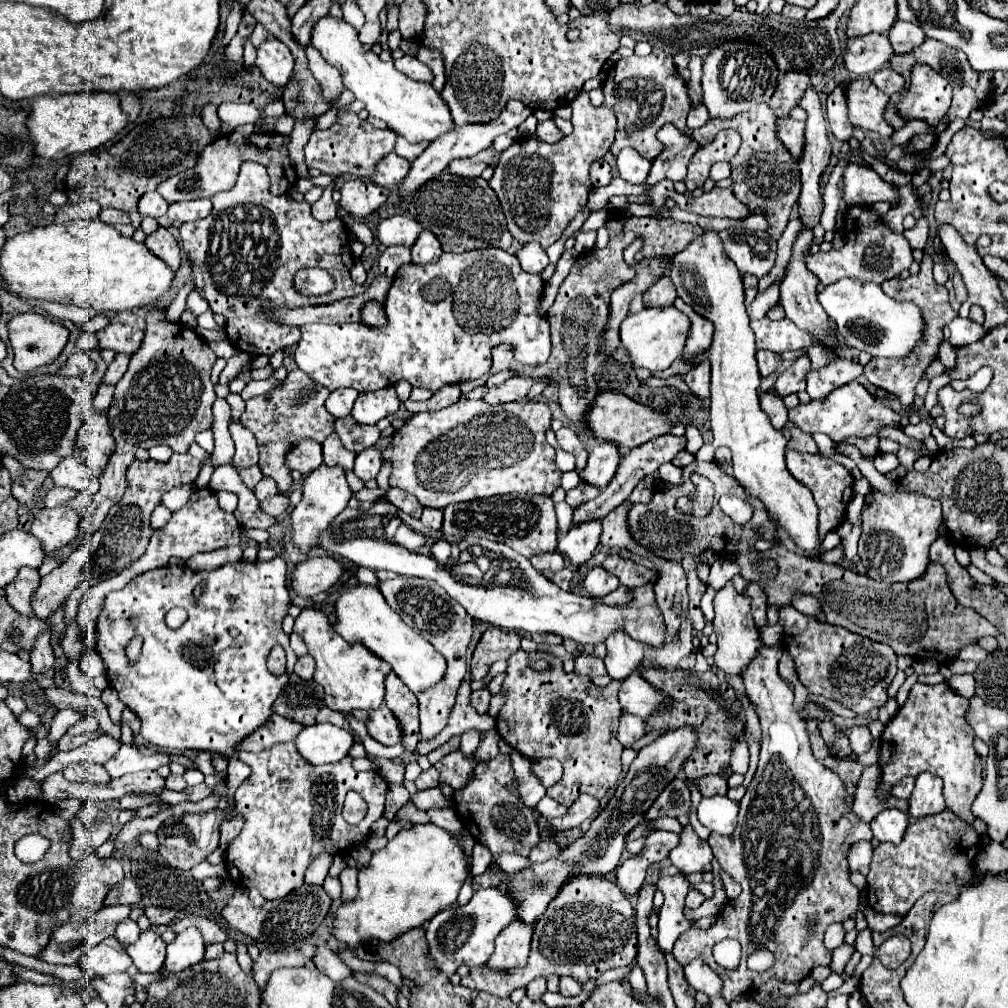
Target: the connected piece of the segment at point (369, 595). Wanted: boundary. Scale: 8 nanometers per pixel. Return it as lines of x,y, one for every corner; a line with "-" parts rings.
356,584
352,588
346,588
336,600
334,600
334,630
348,640
348,644
360,642
366,646
370,652
374,652
378,658
386,660
392,670
398,674
398,678
414,692
418,694
420,690
436,684
438,680
444,678
446,672
446,660
438,650
432,648
428,640
424,640
418,632
408,628
402,618
386,604
384,596
376,586
366,586
366,584

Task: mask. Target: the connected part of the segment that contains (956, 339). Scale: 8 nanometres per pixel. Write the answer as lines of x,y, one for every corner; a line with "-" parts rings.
956,316
950,322
950,332
952,332
950,344
956,346
956,348
968,346
972,342
978,342
986,334
986,330
980,324
972,322
970,318
960,318
960,316

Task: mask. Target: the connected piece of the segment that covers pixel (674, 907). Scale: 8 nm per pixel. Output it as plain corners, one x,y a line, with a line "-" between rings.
684,874
660,876
656,886
664,894
664,906
660,908
656,940
658,948
666,954
672,952
672,946
678,940
678,936
692,926
690,920
684,916
684,898
688,894
688,880
684,878

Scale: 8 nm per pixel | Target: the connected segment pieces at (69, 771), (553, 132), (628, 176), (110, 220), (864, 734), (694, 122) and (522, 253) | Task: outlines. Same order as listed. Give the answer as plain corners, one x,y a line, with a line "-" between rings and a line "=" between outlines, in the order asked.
96,762
68,764
62,772
64,772
64,778
70,782
92,782
92,784
110,782
110,774
106,772
106,768
96,764
=
546,120
546,122
538,122
538,130
536,130
536,136
542,140
542,142
558,142
564,138
564,134
556,128
554,120
=
624,148
618,154
618,172
620,178
630,184
644,184
650,172
650,162
642,158
634,148
=
102,210
100,220
106,224
130,224
130,218
118,210
=
854,726
852,732
848,734
848,738
850,738
850,746
856,754
868,752
868,748
872,744
872,734
870,734
868,726
=
704,104
694,106
694,108
690,110
690,114
688,114
688,126
690,126
690,128
698,128
698,126
706,124
708,120
710,120
710,116
708,116
=
534,242
522,246
516,256
520,260
520,268
524,272
530,272
530,274
540,274
548,266
546,252
538,244
534,244

